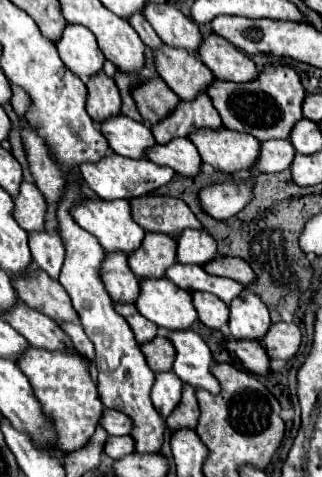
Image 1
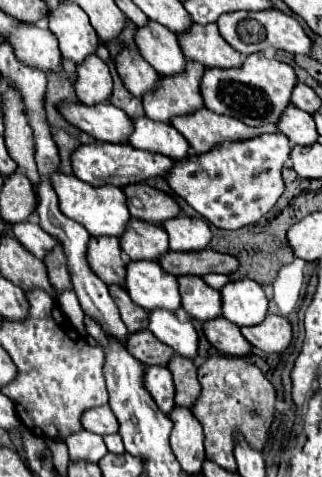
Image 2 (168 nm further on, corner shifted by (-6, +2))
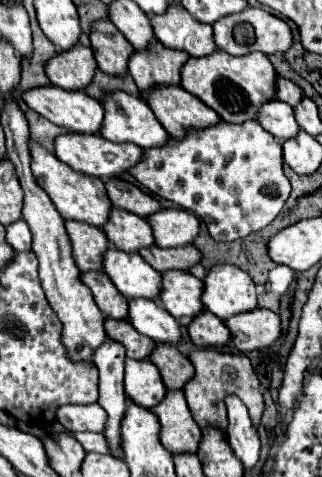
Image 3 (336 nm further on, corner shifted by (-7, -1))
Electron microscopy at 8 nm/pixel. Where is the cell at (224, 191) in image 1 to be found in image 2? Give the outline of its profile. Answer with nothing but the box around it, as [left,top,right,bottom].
[164,133,290,231]

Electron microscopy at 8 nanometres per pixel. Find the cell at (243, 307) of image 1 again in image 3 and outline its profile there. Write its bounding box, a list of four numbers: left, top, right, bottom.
[203,264,257,320]

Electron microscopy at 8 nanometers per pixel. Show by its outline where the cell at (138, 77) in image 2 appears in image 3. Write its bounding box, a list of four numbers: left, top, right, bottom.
[91,22,135,76]

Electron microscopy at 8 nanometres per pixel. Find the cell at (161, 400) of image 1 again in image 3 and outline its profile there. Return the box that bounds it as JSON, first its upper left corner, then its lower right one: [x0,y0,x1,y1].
[125,360,165,408]

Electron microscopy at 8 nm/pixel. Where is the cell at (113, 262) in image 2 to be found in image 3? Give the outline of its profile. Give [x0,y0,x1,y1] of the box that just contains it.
[65,222,109,272]

